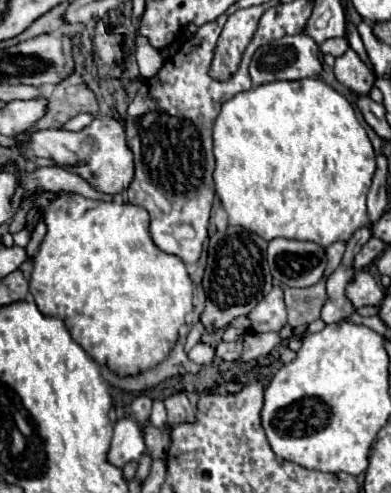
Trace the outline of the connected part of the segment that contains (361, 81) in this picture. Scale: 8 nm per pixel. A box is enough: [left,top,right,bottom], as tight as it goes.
[333,49,375,97]

